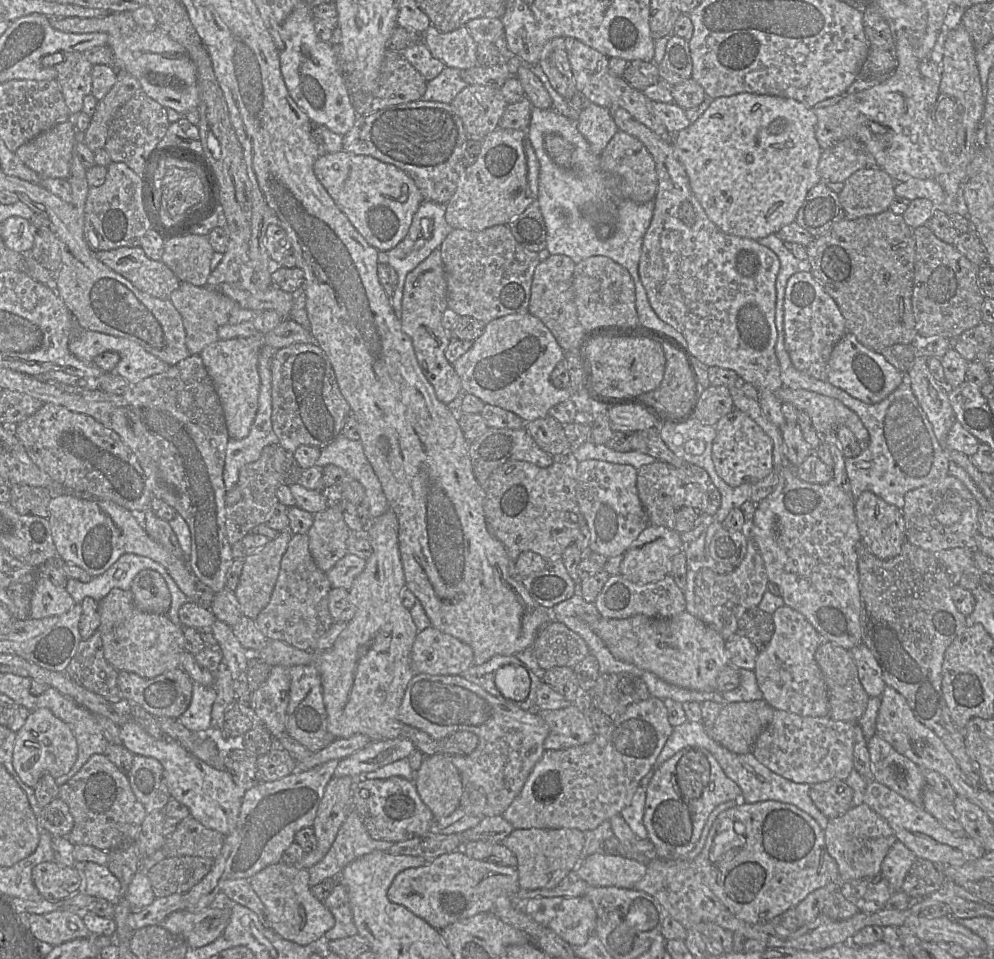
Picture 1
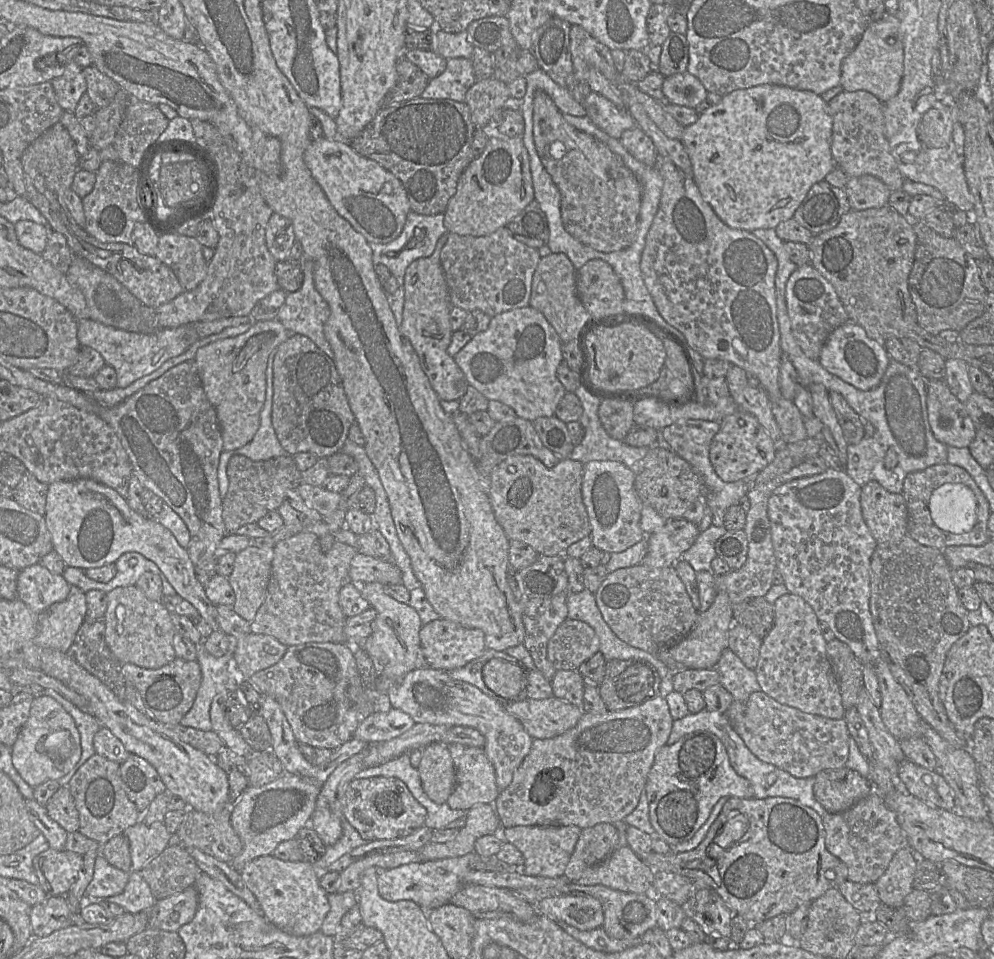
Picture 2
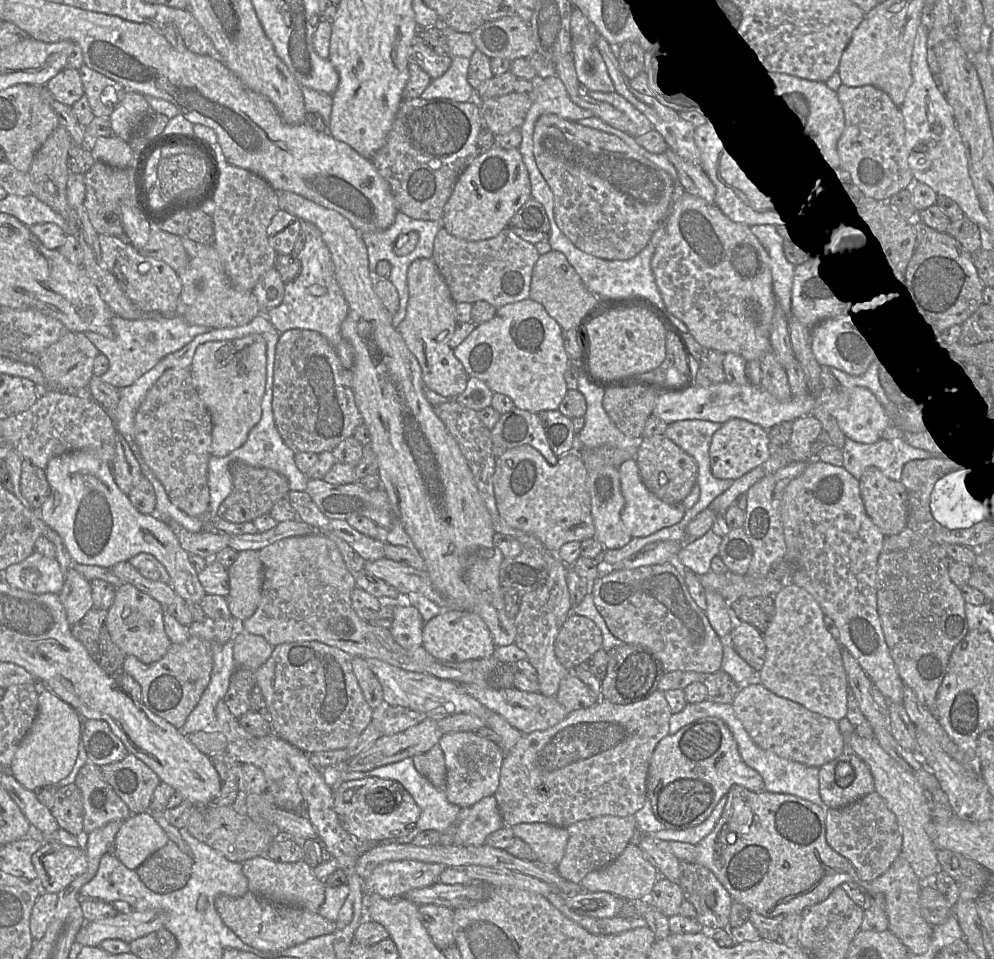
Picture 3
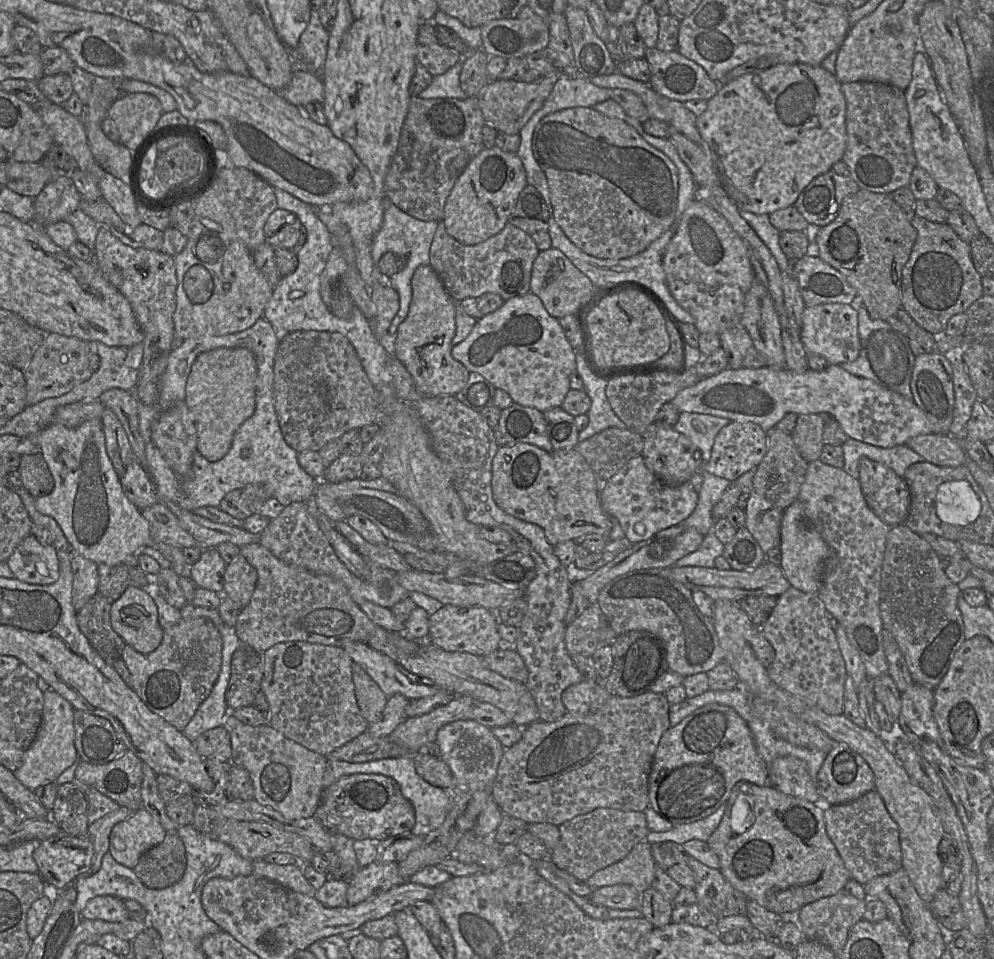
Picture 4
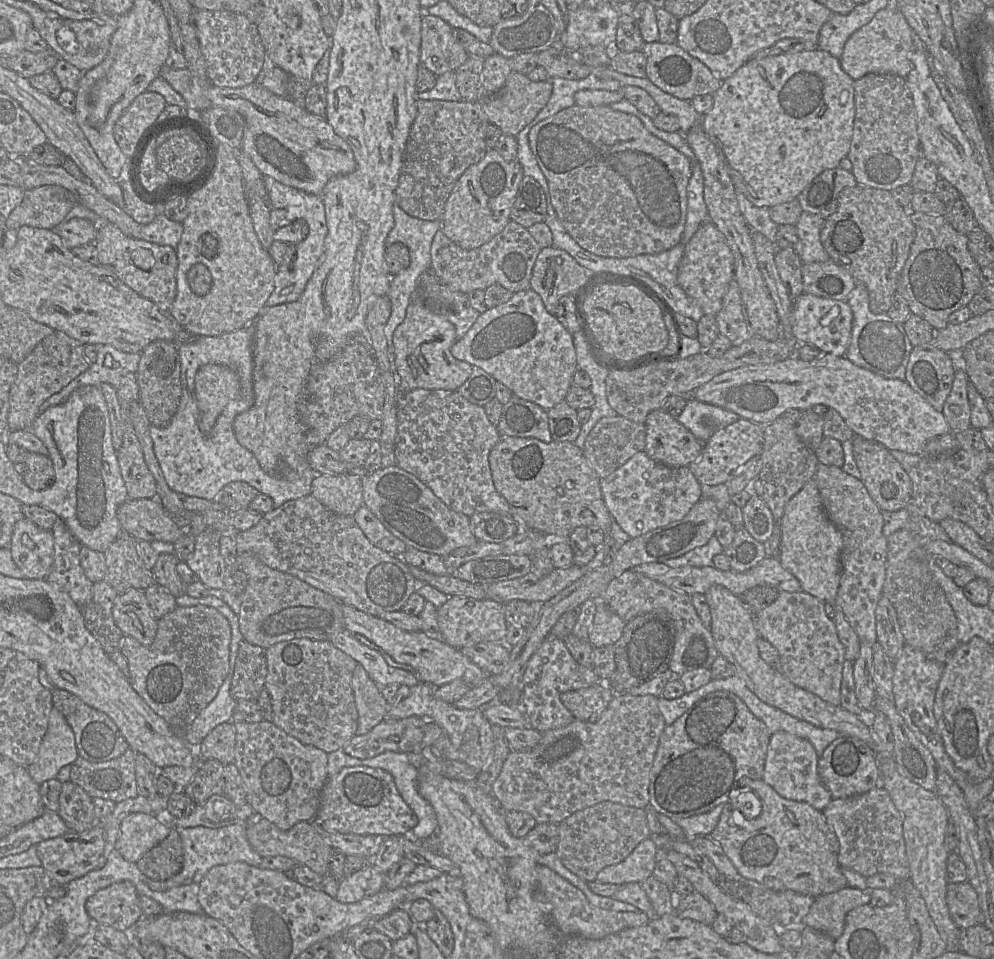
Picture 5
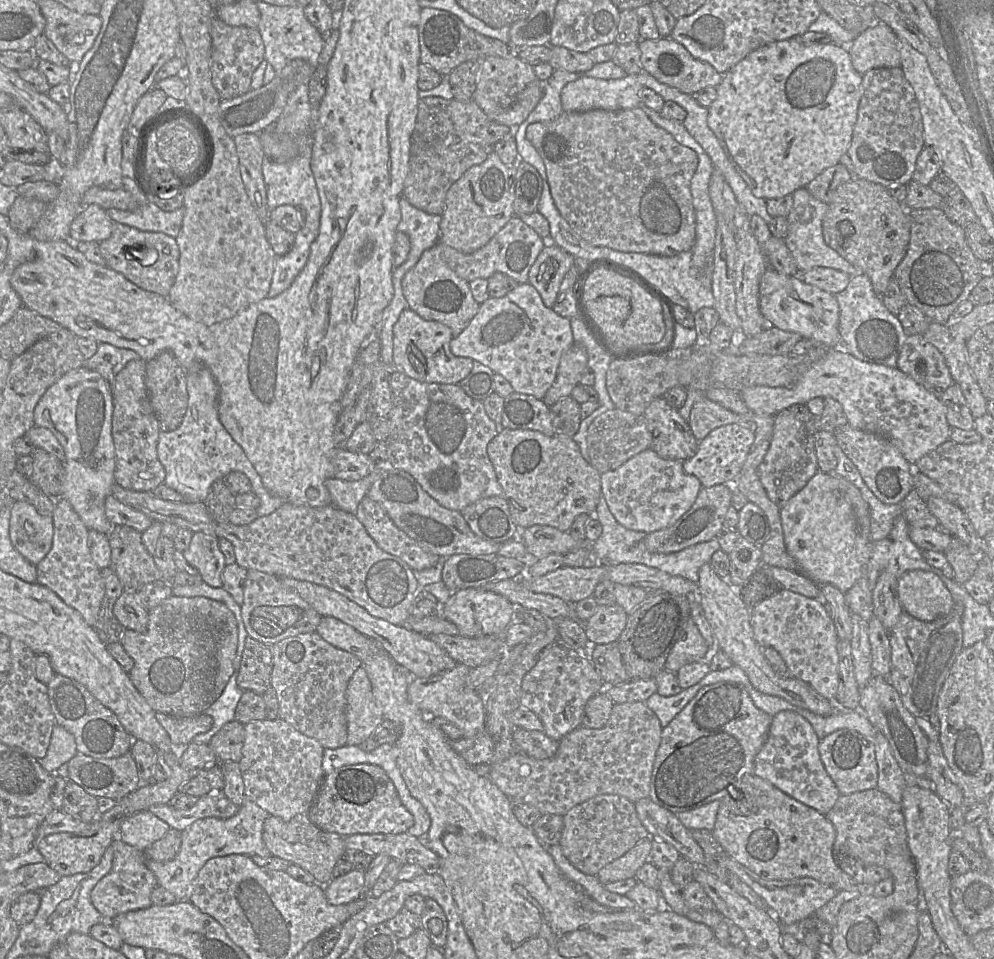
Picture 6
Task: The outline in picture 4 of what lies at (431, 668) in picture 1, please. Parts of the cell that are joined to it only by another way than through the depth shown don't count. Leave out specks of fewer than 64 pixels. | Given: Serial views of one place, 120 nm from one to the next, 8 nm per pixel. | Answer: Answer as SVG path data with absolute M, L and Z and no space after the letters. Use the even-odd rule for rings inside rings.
M443 605L429 617L428 642L447 652L464 652L484 657L503 645L498 632L498 623L496 612L483 607L462 608Z

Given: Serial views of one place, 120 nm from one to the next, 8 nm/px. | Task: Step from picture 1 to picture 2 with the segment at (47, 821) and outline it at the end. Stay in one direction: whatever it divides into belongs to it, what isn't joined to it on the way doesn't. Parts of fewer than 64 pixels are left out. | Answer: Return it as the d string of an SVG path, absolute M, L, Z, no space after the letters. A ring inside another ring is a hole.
M68 786L60 787L46 804L48 815L68 833L80 827L79 813Z

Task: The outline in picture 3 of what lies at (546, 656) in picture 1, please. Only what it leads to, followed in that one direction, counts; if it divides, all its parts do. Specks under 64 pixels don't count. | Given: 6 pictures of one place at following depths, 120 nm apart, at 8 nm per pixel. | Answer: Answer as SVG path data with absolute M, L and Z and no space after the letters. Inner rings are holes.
M570 614L555 641L555 654L569 671L583 664L603 646L598 626L589 618Z

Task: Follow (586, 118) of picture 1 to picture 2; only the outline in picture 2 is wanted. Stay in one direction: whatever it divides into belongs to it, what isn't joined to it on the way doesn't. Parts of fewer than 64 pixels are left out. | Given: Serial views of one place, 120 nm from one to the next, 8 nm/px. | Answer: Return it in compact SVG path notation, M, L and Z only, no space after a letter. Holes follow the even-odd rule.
M592 91L584 99L583 107L592 123L612 138L619 139L624 131L637 126L636 121L625 108L617 108L596 92Z

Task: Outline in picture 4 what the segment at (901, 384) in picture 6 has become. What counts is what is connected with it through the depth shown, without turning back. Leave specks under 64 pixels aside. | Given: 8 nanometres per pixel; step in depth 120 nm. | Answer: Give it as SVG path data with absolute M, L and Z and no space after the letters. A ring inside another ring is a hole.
M828 365L822 371L807 369L801 373L765 366L726 368L681 390L671 403L679 412L753 422L765 431L774 428L787 413L828 413L837 420L849 438L882 448L903 445L912 437L935 432L935 426L913 398L906 398L870 379L855 376L841 365Z

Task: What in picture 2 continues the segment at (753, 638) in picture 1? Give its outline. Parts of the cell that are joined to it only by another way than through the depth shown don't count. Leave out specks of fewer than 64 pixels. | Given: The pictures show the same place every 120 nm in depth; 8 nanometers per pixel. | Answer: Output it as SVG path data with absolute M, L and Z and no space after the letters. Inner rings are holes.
M764 597L749 598L732 605L734 623L746 626L764 639L774 626L774 608Z

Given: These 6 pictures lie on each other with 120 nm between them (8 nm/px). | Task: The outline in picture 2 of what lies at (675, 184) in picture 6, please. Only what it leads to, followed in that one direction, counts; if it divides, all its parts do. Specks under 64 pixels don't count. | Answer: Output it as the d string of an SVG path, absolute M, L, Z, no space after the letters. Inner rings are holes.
M542 90L534 94L533 138L543 166L560 191L565 230L599 252L627 248L637 233L642 187L623 159L602 142L567 123L553 100Z

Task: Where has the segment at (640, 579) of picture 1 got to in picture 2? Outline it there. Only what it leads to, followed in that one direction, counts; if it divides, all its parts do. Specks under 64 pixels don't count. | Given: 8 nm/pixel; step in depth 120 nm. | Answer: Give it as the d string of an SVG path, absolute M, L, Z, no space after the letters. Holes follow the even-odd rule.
M684 519L667 520L666 524L648 537L648 551L641 564L652 568L673 566L688 550L700 531L696 524Z

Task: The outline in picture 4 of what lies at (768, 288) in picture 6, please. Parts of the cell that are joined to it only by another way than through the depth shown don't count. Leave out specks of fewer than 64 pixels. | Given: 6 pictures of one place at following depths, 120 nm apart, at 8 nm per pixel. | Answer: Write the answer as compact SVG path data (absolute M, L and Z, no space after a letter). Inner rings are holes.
M826 303L806 306L802 313L800 338L808 354L824 357L829 365L852 362L860 352L858 313L850 304Z

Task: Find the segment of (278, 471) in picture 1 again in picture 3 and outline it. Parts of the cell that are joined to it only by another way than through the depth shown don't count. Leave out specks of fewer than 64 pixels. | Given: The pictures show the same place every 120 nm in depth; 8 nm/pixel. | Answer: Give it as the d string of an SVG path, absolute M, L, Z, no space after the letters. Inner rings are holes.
M233 461L229 469L233 489L218 509L218 516L226 521L231 523L253 522L257 517L269 514L276 502L287 498L290 491L288 480L278 472L268 468L253 467L242 461Z

